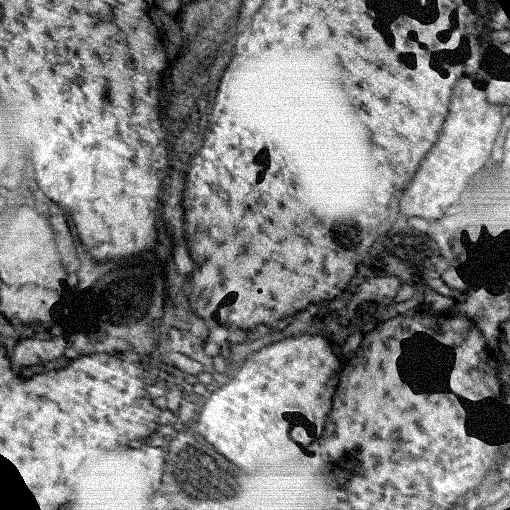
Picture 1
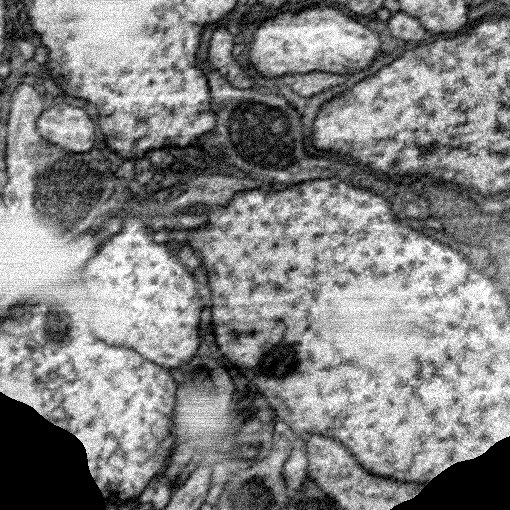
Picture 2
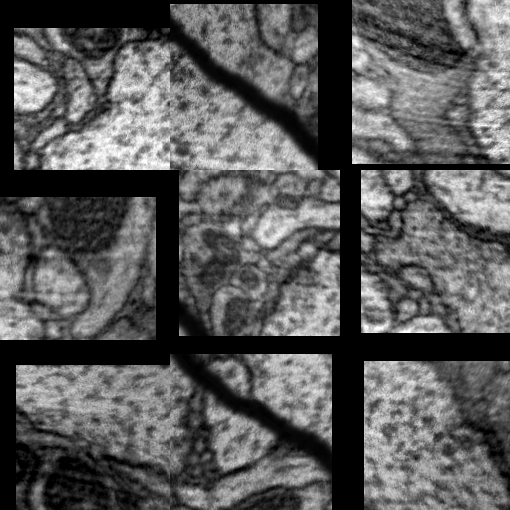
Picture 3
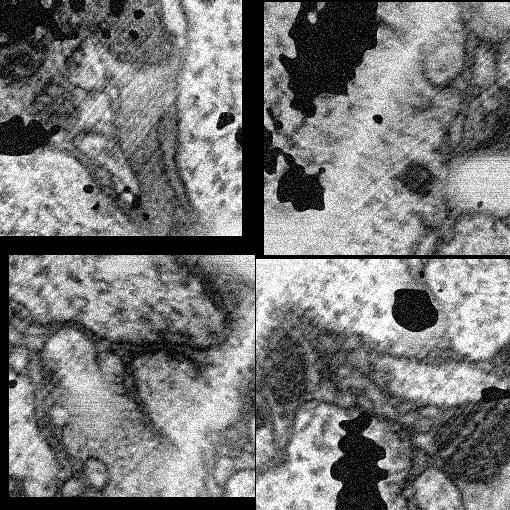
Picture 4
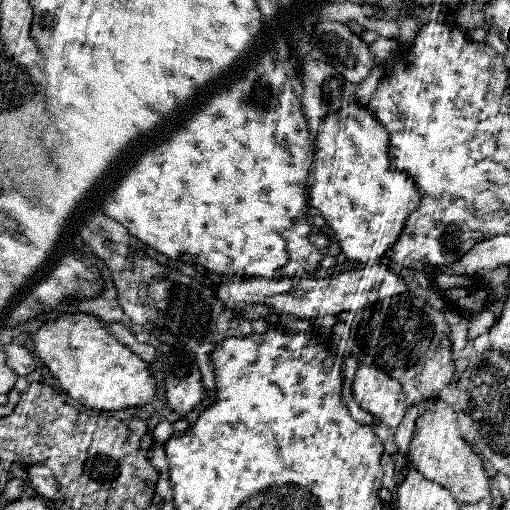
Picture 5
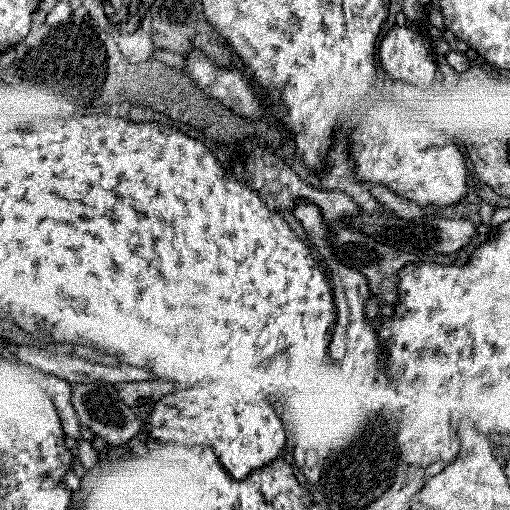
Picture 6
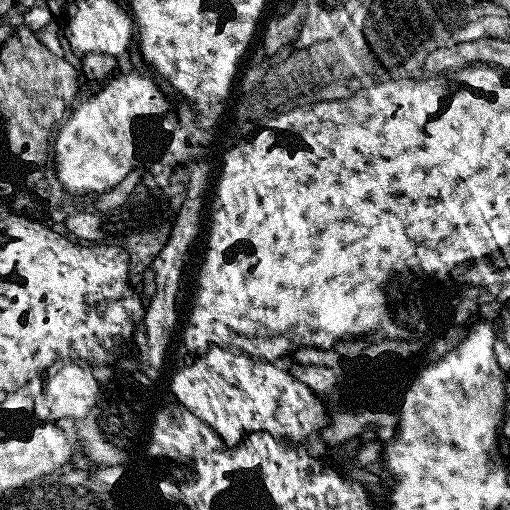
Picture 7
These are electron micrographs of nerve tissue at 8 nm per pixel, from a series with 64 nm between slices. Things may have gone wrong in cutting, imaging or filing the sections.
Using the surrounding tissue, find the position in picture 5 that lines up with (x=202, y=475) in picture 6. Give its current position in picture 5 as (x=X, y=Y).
(x=420, y=153)

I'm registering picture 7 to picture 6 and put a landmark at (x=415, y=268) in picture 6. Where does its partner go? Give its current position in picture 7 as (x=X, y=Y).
(x=112, y=252)

